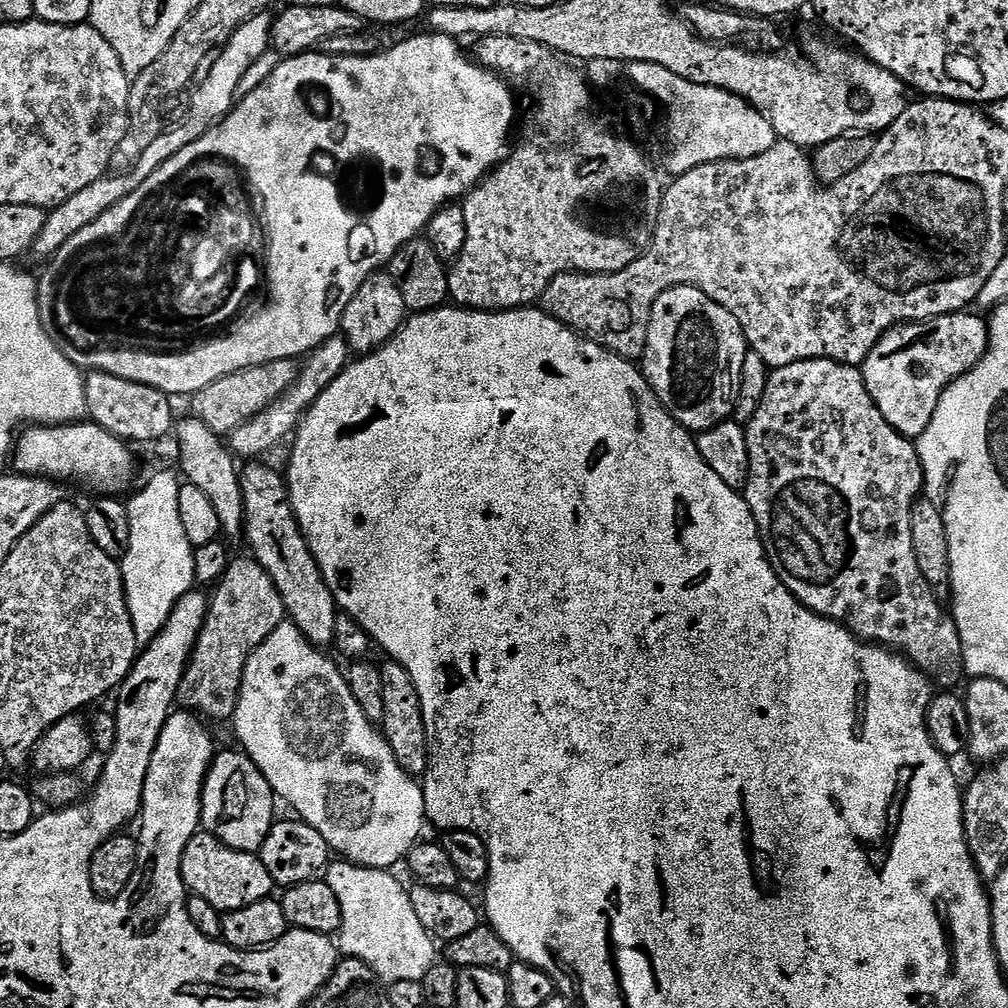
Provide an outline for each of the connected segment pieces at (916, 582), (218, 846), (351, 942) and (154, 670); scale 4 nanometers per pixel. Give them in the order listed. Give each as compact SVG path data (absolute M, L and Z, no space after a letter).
M799 360L790 366L775 369L768 377L762 398L756 405L755 414L747 421L746 431L748 433L748 482L742 489L742 495L752 515L756 518L760 535L766 541L775 563L785 573L788 571L796 579L794 582L791 581L790 587L797 600L822 616L843 622L865 641L879 642L889 649L899 650L905 657L915 661L929 677L937 681L938 679L956 680L962 676L960 635L956 629L956 623L951 615L944 616L939 602L932 597L933 585L929 584L928 579L921 574L912 546L910 527L912 506L921 495L920 488L922 489L921 473L914 470L920 463L920 455L916 452L915 443L909 437L897 432L885 422L884 415L878 410L878 406L870 398L868 388L864 385L861 369L840 364L837 360Z
M197 838L188 843L184 851L182 870L184 883L195 895L206 898L210 906L214 906L222 914L238 910L242 906L250 906L259 900L269 899L273 895L274 881L270 870L254 852L240 852L215 839Z
M351 862L340 863L344 864L331 865L326 879L334 890L334 898L338 898L338 906L342 906L342 922L338 933L338 947L341 953L345 957L361 960L378 979L384 980L385 985L394 982L424 981L432 965L437 963L438 944L432 933L426 930L426 926L418 922L418 914L412 905L409 889L407 887L404 889L392 877L391 871L383 868L362 868L359 864Z
M199 591L187 592L176 603L166 626L153 638L152 643L139 653L131 672L118 689L120 705L117 706L116 712L114 711L114 716L119 721L119 731L128 732L132 740L156 741L162 726L168 720L176 692L180 689L180 681L184 679L184 670L210 616L209 597L204 597Z

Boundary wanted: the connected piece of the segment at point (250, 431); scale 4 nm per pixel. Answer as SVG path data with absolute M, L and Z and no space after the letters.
M343 335L331 336L326 342L319 344L304 362L305 364L302 364L302 367L299 369L294 383L269 408L262 410L254 418L242 422L233 432L227 433L226 443L228 451L232 453L237 461L243 462L243 460L252 460L255 456L264 456L271 448L278 447L284 439L287 441L295 433L300 426L300 421L304 419L305 412L311 408L313 402L348 367L350 363L348 342Z

